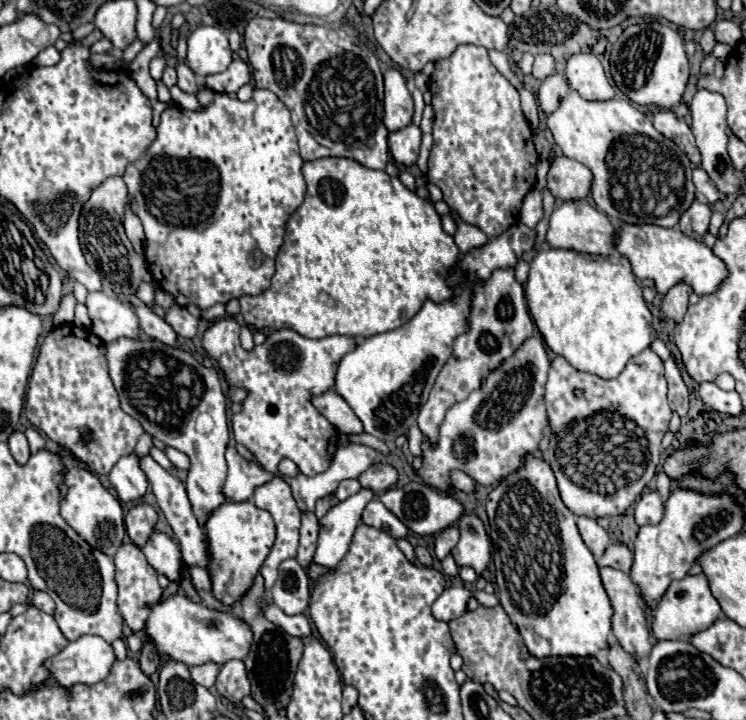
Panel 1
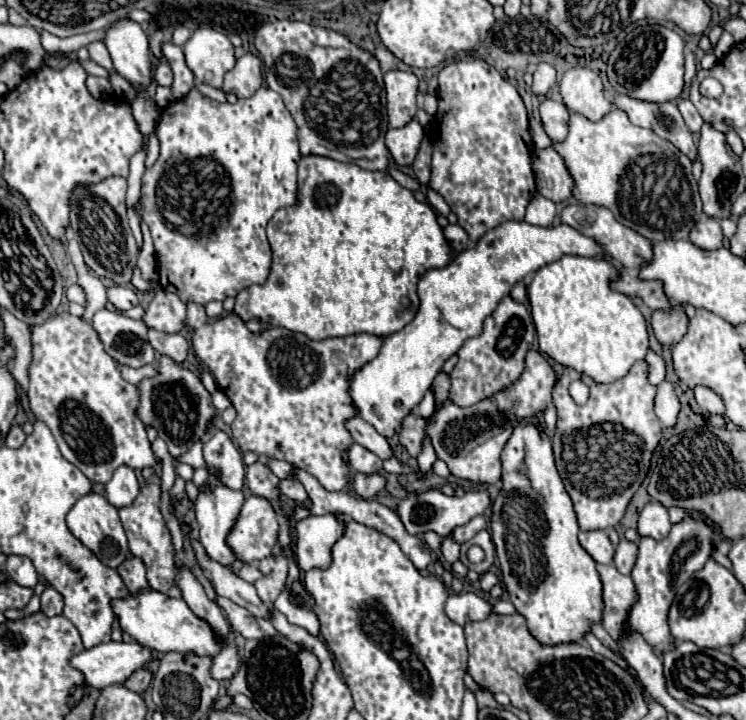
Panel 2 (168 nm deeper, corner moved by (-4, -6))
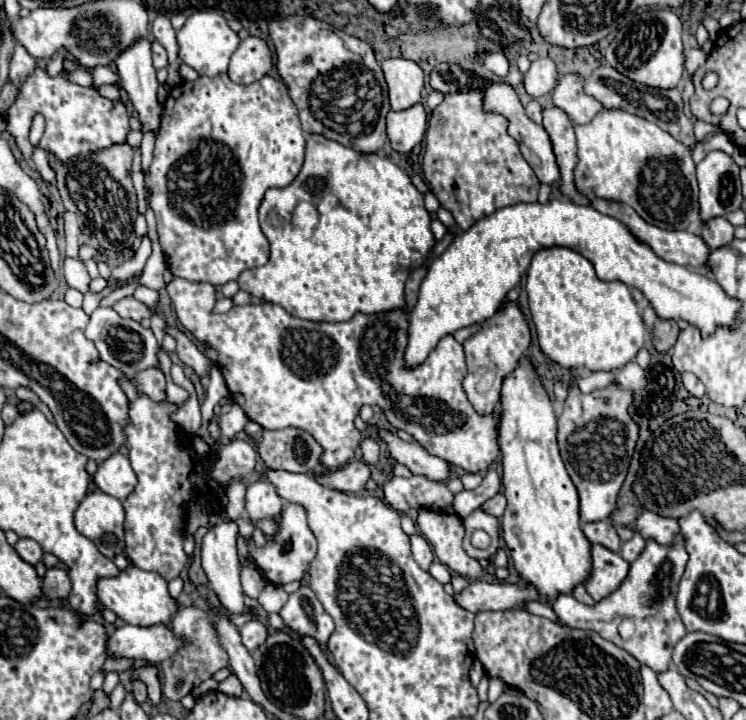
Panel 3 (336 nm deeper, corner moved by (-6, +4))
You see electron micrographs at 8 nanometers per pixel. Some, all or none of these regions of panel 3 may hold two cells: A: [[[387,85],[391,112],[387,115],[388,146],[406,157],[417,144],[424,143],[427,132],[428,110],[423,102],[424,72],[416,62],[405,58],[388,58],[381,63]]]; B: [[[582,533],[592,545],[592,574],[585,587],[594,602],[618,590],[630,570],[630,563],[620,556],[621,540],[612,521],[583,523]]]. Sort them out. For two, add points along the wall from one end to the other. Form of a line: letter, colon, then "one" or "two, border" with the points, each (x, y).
A: two, border (422, 102), (414, 103), (406, 109), (391, 110)
B: two, border (593, 545), (599, 543), (618, 553)

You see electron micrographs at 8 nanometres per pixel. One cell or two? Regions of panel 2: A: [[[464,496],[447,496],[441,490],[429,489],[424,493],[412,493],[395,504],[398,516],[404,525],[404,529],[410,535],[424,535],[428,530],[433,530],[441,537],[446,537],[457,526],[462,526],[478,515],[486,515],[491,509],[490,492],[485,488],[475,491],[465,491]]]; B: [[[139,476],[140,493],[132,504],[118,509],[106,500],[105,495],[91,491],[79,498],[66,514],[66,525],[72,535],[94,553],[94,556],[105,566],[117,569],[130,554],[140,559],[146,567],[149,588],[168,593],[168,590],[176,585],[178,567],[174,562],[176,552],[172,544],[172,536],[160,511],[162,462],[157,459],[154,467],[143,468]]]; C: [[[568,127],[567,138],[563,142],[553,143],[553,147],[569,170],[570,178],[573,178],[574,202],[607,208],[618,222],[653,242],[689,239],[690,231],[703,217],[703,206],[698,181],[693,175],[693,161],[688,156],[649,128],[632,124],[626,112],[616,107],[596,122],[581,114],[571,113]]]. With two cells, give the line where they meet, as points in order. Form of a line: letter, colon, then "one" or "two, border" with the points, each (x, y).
A: one
B: two, border (119, 509), (118, 517), (121, 521), (130, 553)
C: one

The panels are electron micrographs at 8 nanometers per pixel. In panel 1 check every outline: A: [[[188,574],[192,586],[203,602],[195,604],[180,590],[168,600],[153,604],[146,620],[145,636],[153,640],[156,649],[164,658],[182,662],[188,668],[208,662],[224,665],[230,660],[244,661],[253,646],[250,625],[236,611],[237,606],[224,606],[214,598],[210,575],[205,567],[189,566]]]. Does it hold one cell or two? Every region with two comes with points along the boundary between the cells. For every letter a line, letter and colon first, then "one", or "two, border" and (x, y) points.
A: two, border (202, 602), (216, 609), (235, 610)

